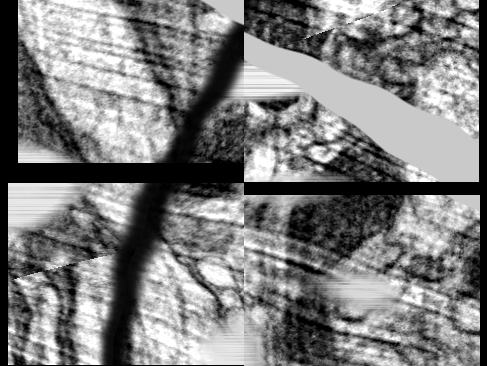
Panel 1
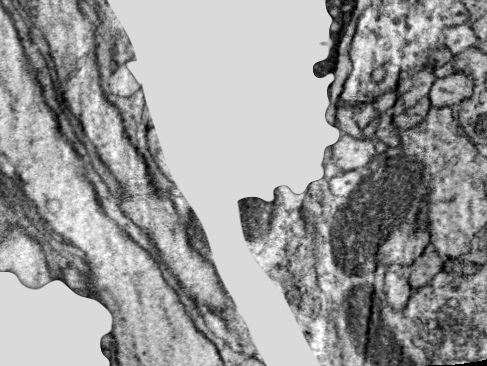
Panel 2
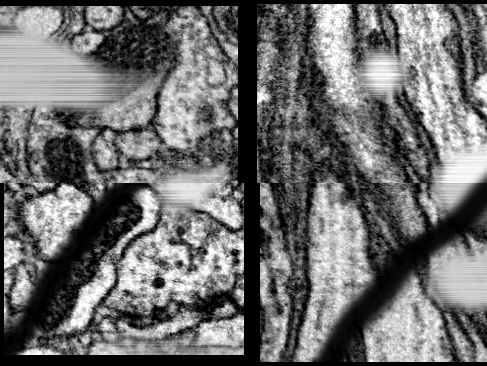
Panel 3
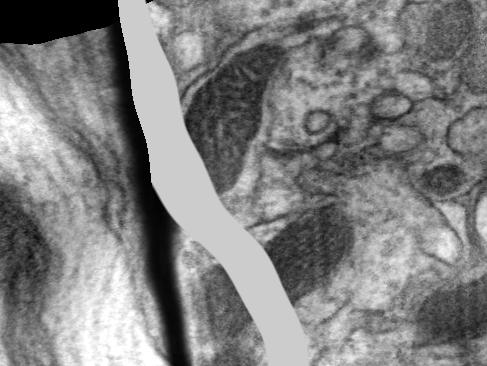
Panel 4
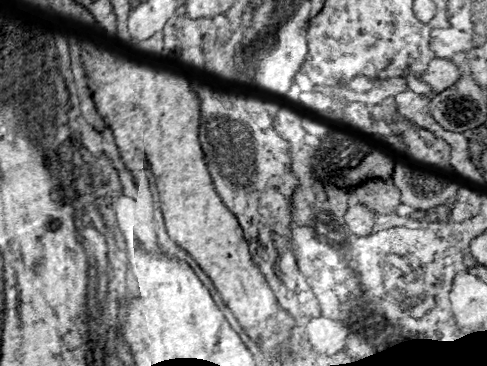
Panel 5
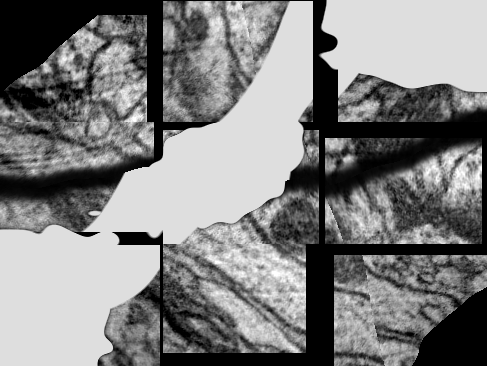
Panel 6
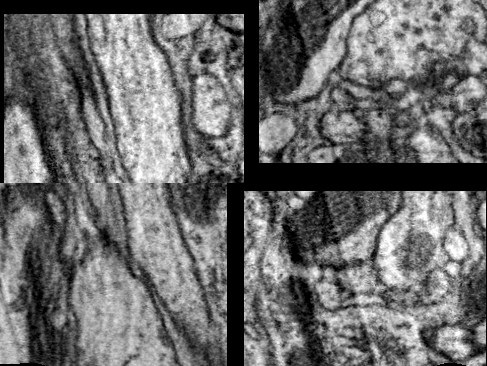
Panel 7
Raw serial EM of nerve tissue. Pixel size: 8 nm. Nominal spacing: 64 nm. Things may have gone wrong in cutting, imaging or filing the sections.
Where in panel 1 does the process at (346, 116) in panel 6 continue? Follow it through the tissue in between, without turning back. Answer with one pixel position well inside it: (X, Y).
(329, 125)

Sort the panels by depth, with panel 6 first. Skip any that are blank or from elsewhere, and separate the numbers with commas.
6, 5, 7, 3, 2, 4, 1

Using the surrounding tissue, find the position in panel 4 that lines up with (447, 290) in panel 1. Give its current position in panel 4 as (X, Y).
(393, 341)

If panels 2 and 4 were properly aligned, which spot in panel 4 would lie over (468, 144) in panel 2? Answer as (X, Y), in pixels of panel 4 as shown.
(420, 195)

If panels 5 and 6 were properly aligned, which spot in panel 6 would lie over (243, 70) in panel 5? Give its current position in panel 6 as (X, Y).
(185, 106)

